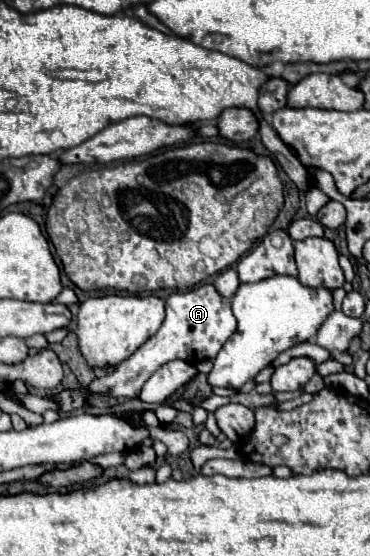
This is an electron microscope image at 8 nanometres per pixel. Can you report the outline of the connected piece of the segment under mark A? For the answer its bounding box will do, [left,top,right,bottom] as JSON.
[90,284,236,398]

